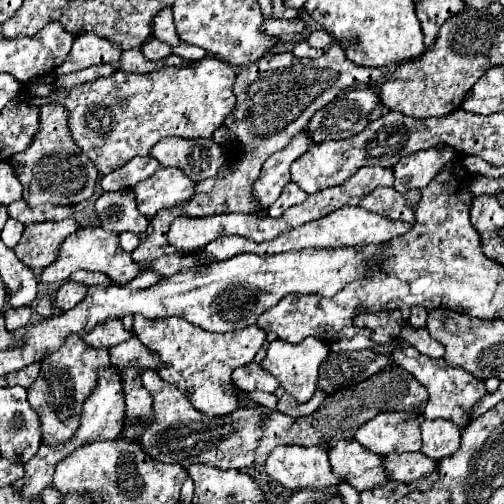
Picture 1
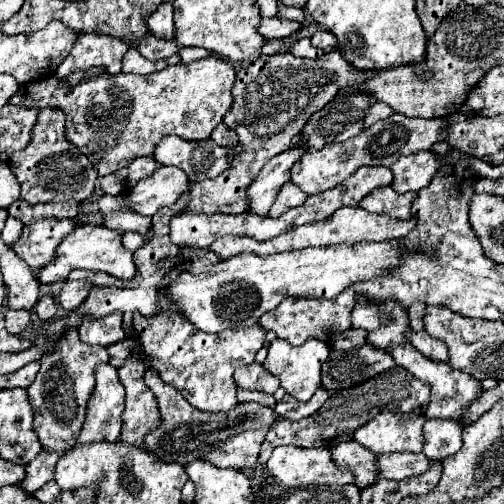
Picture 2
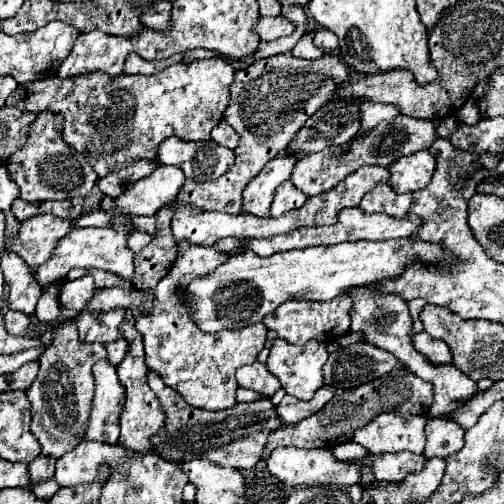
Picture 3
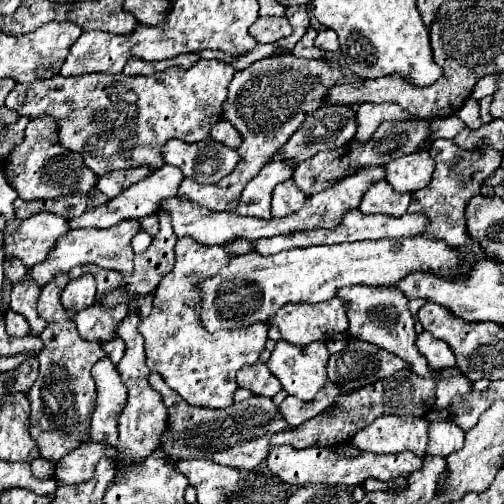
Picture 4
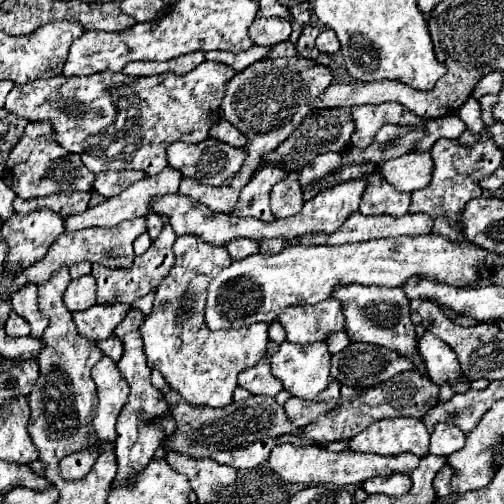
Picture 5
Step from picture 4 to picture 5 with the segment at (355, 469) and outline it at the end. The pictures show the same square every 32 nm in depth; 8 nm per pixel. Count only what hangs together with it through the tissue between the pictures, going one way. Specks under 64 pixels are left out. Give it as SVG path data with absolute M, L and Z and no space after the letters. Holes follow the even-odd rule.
M276 444L268 464L274 472L278 472L286 482L292 484L360 484L366 482L368 478L374 476L392 476L396 472L404 472L410 474L416 466L418 466L420 458L414 454L400 454L400 456L378 456L378 454L362 454L362 452L352 452L352 450L344 450L344 452L328 452L326 448L318 448L318 446L292 446L292 444Z

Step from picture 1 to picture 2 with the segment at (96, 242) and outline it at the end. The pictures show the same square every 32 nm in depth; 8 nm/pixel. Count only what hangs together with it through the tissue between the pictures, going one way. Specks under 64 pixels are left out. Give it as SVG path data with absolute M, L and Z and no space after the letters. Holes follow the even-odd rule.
M76 226L72 234L68 234L60 246L56 248L56 256L50 264L42 266L38 272L38 282L40 284L52 284L52 282L60 282L66 280L70 270L74 268L84 268L84 270L92 270L92 272L108 272L120 280L132 280L136 274L136 266L133 262L133 253L128 252L122 246L122 236L124 231L111 230L110 228L96 228L96 226Z

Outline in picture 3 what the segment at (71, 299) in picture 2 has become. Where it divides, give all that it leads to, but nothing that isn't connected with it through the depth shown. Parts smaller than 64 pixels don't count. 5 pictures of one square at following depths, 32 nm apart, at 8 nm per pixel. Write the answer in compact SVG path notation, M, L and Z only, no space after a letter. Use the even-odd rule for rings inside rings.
M84 276L74 282L66 282L60 292L60 304L64 308L74 308L76 312L80 312L88 306L94 292L96 292L96 284L92 276Z

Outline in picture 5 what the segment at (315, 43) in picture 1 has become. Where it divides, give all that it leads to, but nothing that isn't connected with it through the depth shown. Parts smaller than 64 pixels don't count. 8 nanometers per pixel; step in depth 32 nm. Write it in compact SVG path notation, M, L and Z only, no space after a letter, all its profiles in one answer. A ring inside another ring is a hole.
M324 30L318 40L316 40L316 48L320 52L338 52L340 50L340 42L338 42L338 36L336 32L332 30Z

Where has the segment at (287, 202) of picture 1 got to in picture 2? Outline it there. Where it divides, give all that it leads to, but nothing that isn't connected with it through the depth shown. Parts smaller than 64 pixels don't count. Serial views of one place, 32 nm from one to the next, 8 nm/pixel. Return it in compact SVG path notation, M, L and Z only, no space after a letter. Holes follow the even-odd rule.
M286 182L286 184L280 188L280 192L278 192L278 196L276 196L276 200L274 200L272 208L270 208L270 216L272 216L272 218L278 218L278 216L282 216L286 210L304 204L306 198L308 198L308 196L306 196L304 192L300 192L300 188L296 188L296 184Z

